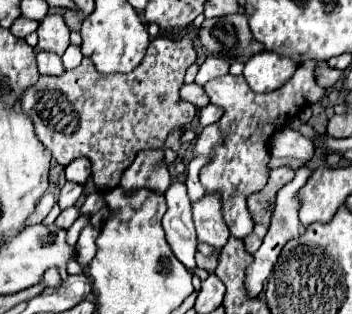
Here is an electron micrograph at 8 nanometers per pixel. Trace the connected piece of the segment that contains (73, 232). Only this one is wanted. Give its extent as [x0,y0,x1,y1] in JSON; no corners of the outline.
[67,215,90,247]

